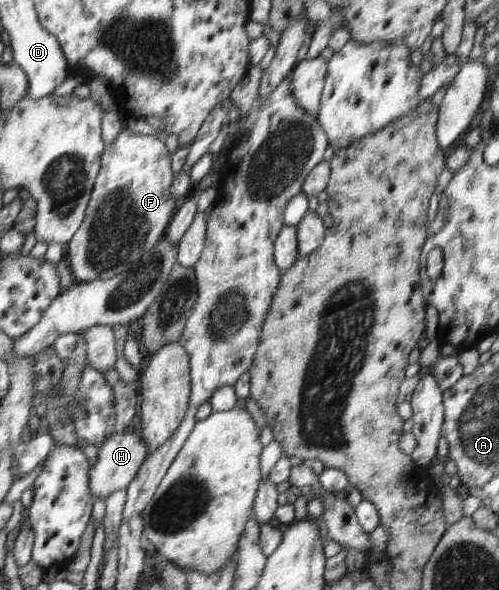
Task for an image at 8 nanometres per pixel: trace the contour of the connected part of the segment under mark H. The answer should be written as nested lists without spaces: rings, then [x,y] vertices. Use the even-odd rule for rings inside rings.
[[[127,429],[123,433],[115,433],[109,436],[98,449],[97,461],[91,467],[90,489],[94,496],[106,499],[115,491],[123,490],[131,484],[139,469],[150,455],[149,442],[142,436],[135,434],[134,430]]]

